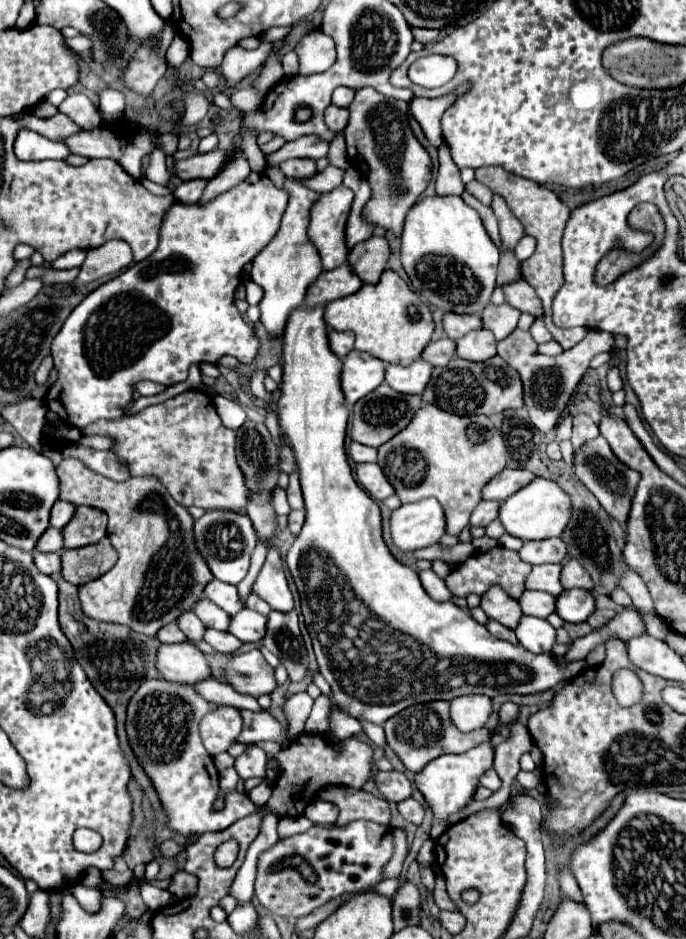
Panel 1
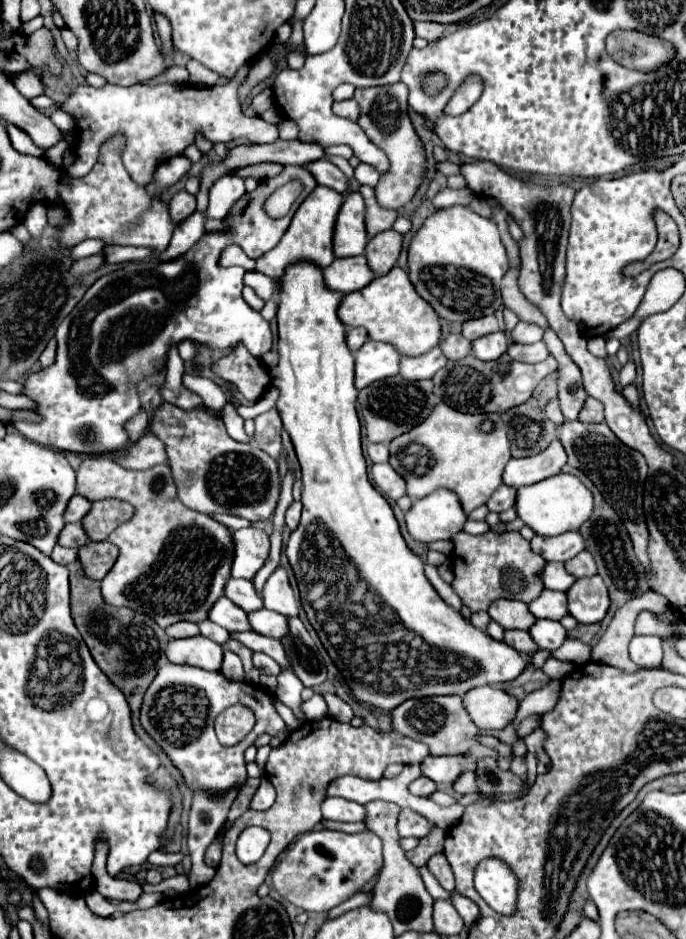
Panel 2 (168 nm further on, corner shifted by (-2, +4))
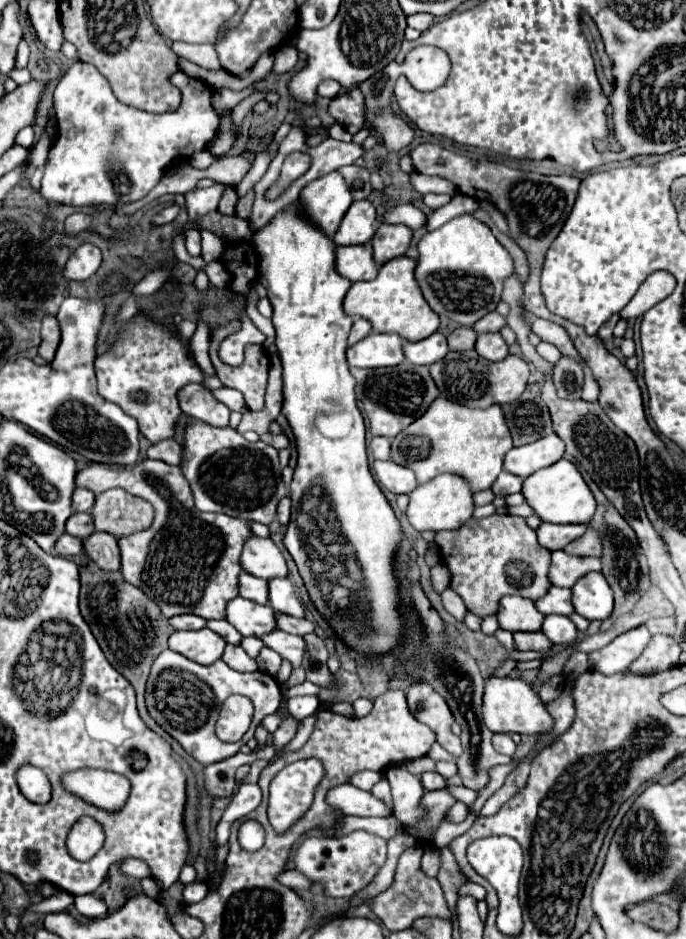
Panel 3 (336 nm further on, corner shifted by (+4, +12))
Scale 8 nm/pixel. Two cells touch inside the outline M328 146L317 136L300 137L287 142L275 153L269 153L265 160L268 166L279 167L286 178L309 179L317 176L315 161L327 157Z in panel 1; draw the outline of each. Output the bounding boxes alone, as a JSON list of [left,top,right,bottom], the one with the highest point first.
[[265,136,328,167],[279,159,317,180]]

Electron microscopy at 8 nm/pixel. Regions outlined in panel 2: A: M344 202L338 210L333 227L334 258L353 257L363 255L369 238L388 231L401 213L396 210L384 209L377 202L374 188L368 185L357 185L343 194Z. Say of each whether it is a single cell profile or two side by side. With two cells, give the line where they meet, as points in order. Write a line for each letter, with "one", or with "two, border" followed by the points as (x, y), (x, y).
A: two, border (357, 188), (364, 203), (364, 221), (366, 234), (369, 237)

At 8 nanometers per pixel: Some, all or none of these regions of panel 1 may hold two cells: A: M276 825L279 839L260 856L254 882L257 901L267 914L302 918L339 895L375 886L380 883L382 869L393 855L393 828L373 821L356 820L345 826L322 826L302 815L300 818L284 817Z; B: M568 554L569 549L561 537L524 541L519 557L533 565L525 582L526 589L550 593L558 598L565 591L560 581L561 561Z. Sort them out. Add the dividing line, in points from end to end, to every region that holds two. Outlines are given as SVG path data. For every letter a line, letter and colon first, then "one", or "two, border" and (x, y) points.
A: two, border (314, 824), (303, 832), (279, 838)
B: two, border (560, 564), (541, 563), (533, 566)

